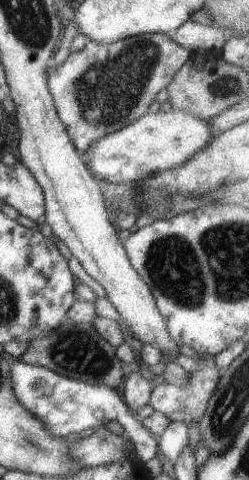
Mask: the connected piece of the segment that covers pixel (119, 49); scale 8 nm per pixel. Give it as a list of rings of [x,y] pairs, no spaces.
[[[144,32],[109,44],[88,40],[82,49],[70,52],[62,65],[55,67],[50,62],[46,70],[47,88],[57,116],[65,125],[75,148],[80,153],[84,153],[94,140],[107,133],[122,129],[146,113],[156,93],[172,81],[178,68],[188,59],[188,55],[190,52],[172,41],[168,34]]]

